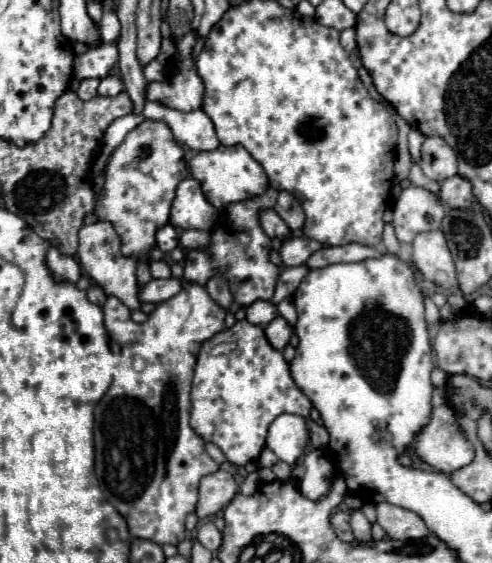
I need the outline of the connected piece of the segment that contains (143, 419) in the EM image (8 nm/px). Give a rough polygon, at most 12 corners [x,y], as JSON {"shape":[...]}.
{"shape":[[198,282],[144,324],[108,296],[96,476],[132,538],[180,544],[220,466],[190,424],[226,310]]}

